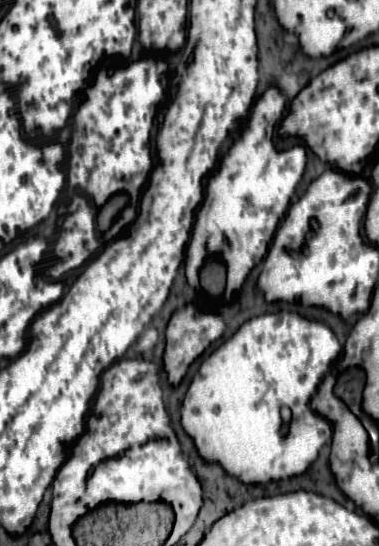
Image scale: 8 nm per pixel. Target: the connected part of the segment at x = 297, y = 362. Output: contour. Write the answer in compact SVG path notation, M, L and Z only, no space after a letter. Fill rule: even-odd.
M269 313L253 317L201 363L181 403L181 427L193 439L203 461L221 465L229 475L237 477L245 485L301 475L311 467L321 447L328 444L333 435L331 423L313 413L309 401L339 355L341 345L337 337L319 321L303 319L297 313ZM283 405L292 411L287 437L279 435L279 409Z

